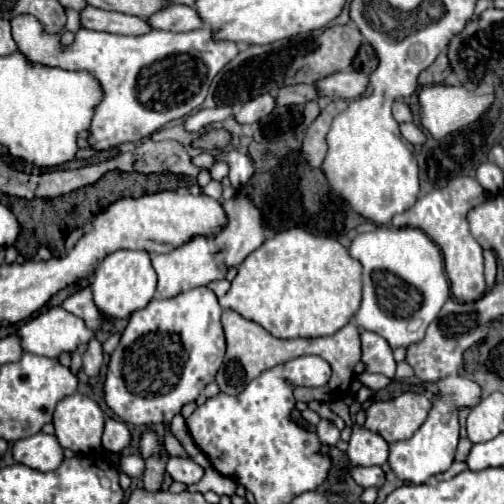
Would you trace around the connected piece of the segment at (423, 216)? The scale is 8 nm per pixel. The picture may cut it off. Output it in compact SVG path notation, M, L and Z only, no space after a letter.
M458 176L446 188L434 190L434 192L418 198L412 208L408 208L404 214L398 214L396 218L392 218L394 228L402 228L402 226L420 228L424 234L428 234L428 238L432 238L438 244L438 248L444 254L446 272L448 272L450 286L452 286L450 288L452 296L458 302L476 302L476 298L482 298L486 292L482 248L472 238L468 220L466 220L468 210L472 210L474 206L480 206L482 202L486 202L486 192L476 182L476 178Z

